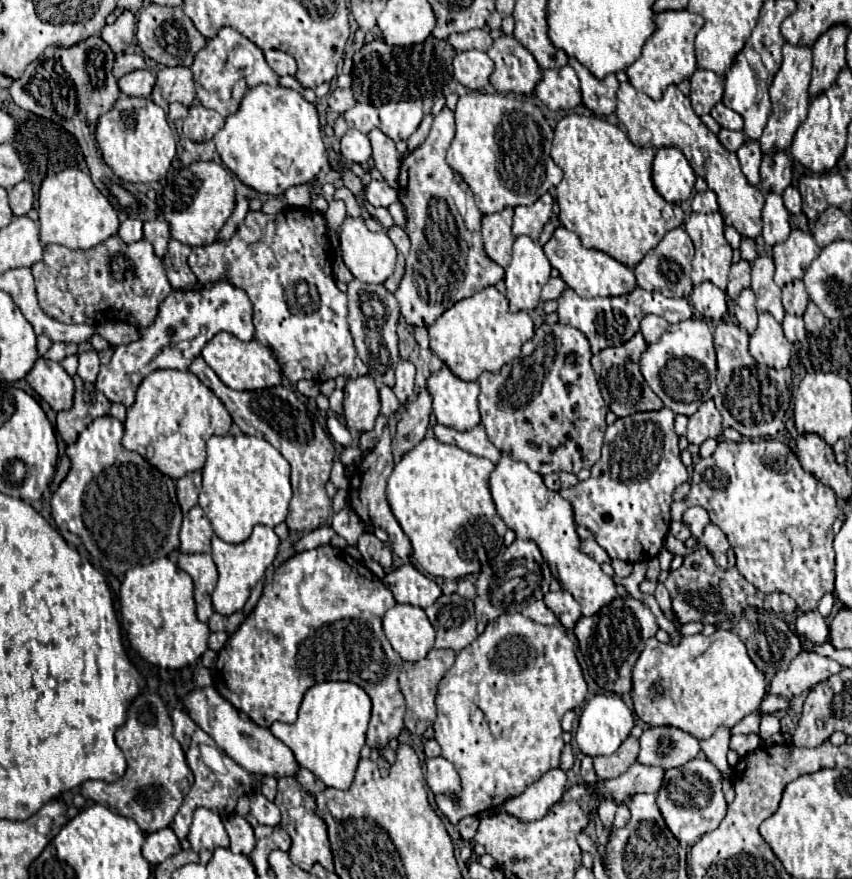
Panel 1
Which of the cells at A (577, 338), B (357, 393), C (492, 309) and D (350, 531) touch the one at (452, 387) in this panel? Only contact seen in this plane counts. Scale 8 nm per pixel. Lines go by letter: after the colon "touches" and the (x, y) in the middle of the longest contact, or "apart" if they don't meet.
A: touches (478, 401)
B: apart
C: touches (457, 375)
D: apart

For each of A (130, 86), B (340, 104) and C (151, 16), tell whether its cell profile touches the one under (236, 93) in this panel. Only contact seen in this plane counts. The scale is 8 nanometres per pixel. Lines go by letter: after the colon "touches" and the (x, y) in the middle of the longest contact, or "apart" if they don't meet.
A: apart
B: apart
C: touches (197, 53)

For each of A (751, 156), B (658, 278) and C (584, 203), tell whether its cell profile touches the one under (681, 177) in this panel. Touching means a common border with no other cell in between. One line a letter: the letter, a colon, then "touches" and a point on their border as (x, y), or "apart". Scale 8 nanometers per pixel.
A: apart
B: apart
C: touches (655, 186)

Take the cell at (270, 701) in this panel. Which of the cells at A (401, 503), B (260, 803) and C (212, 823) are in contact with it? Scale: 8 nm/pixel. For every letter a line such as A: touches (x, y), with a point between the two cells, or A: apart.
A: apart
B: apart
C: apart

